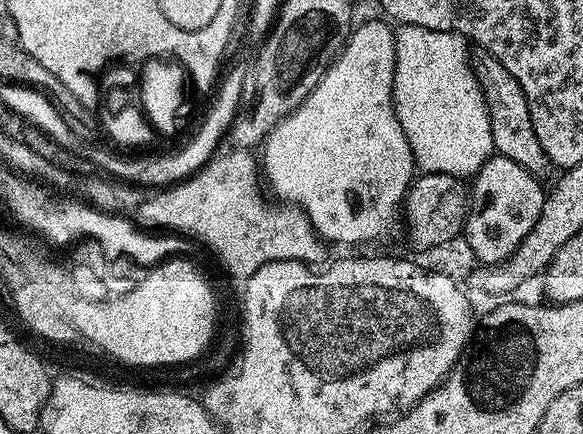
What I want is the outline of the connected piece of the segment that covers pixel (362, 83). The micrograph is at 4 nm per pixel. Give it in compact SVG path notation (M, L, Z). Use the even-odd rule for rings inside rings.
M384 19L369 20L366 24L358 23L350 31L342 49L337 53L332 64L323 74L321 81L311 90L311 94L296 108L290 116L284 116L280 122L269 132L263 147L259 152L259 168L263 173L264 183L278 196L278 201L289 206L296 206L305 213L314 232L322 241L333 244L365 244L368 240L381 240L393 227L398 227L399 217L403 212L405 196L409 192L409 185L415 179L415 165L413 151L407 142L407 136L403 134L403 128L399 126L399 120L393 109L393 78L395 76L395 46L397 38L394 29Z

